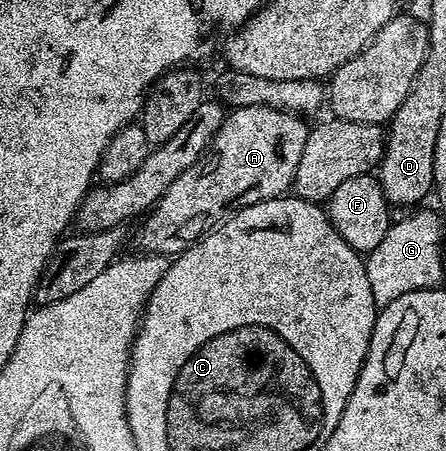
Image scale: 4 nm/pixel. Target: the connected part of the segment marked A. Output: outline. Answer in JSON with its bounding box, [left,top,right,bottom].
[138,105,311,255]

